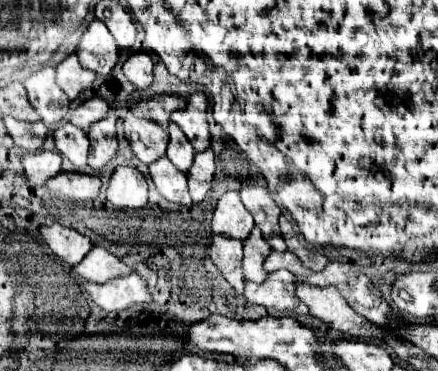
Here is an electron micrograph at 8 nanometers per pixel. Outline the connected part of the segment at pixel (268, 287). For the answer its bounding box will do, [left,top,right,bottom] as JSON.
[243,270,309,314]

